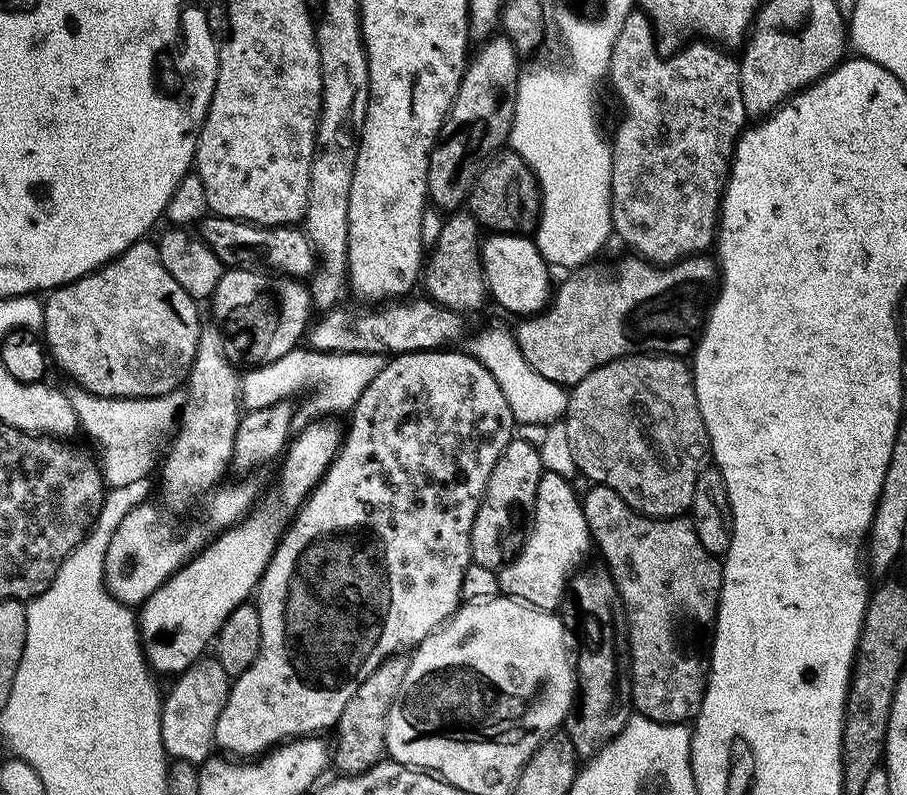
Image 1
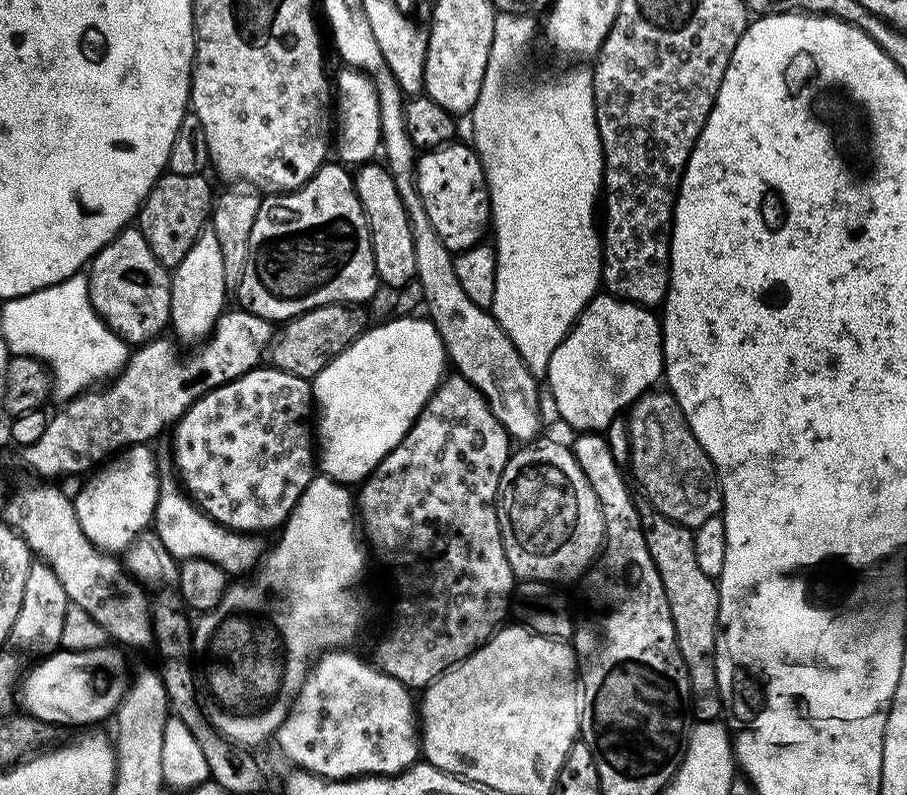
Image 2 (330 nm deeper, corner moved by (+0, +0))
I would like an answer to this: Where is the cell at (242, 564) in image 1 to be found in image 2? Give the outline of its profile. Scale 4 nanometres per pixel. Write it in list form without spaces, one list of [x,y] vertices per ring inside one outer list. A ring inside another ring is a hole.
[[[99,646],[99,647],[81,647],[79,650],[57,650],[52,653],[51,656],[45,656],[43,659],[39,661],[23,677],[22,680],[22,696],[24,692],[24,708],[23,711],[35,718],[35,720],[41,720],[42,722],[46,722],[47,724],[59,724],[61,726],[67,726],[67,724],[88,724],[84,726],[96,726],[99,720],[104,720],[113,715],[116,709],[120,706],[120,700],[124,696],[124,689],[126,687],[126,672],[124,676],[124,656],[119,652],[121,649],[116,646],[112,646],[114,648],[108,648],[109,646]]]

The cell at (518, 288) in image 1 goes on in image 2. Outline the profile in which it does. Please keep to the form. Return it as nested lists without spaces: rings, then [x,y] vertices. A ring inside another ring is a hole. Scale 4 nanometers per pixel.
[[[449,142],[442,148],[433,148],[425,151],[416,161],[414,179],[416,188],[424,203],[426,214],[448,251],[453,254],[465,252],[467,248],[477,247],[484,236],[484,231],[490,228],[490,201],[488,199],[488,181],[484,174],[484,166],[479,156],[471,147],[461,142]]]

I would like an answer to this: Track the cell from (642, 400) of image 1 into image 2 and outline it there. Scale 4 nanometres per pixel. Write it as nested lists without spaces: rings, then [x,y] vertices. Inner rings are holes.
[[[649,390],[636,400],[626,412],[628,433],[630,434],[627,463],[632,464],[630,476],[640,483],[640,488],[645,492],[647,503],[651,504],[657,512],[684,528],[695,529],[706,522],[706,518],[717,515],[722,508],[722,493],[720,479],[716,477],[716,468],[710,462],[706,450],[694,438],[682,410],[672,393],[667,390]]]

